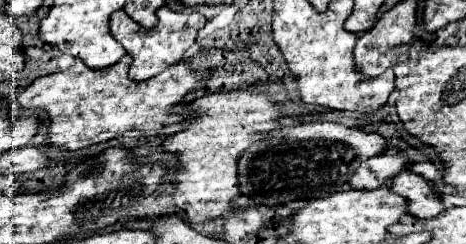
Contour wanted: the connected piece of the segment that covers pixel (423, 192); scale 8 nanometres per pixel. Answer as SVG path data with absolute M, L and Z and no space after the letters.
M403 171L391 183L391 189L409 201L409 213L419 219L429 219L445 211L441 195L429 185L429 181L413 171Z

